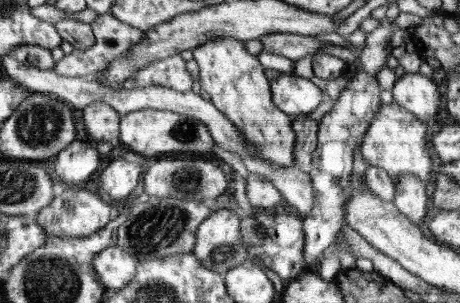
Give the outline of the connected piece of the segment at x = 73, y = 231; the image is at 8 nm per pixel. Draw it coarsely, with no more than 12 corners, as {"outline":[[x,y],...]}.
{"outline":[[66,188],[34,218],[48,237],[84,238],[110,223],[110,204]]}

